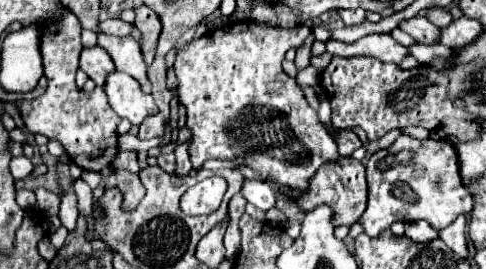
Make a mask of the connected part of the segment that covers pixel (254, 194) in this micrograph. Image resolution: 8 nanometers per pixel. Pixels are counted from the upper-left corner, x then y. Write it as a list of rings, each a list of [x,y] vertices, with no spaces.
[[[245,178],[243,186],[241,186],[241,196],[249,204],[253,204],[253,206],[257,206],[261,210],[269,210],[269,208],[275,206],[275,194],[269,188],[269,184],[263,182],[263,180],[249,180],[249,178]]]

